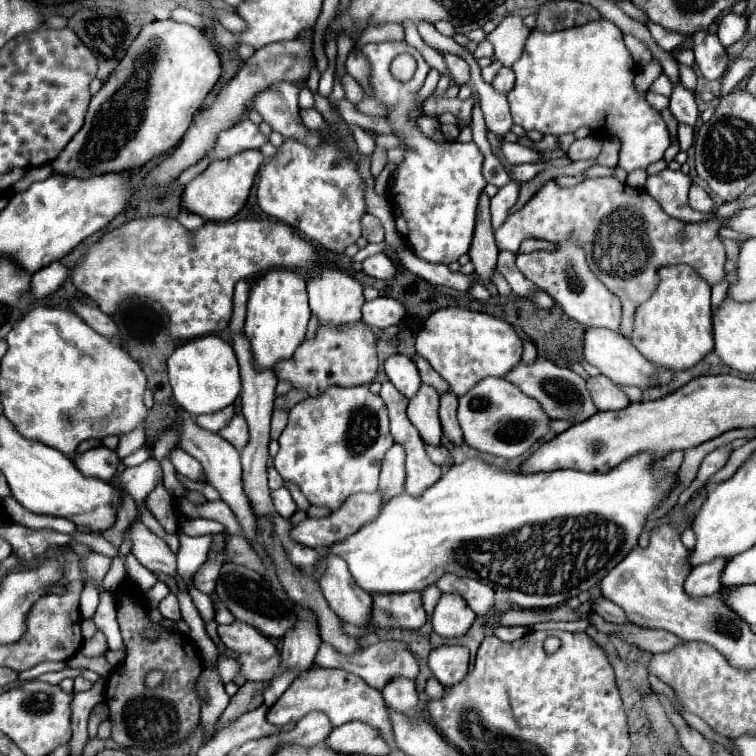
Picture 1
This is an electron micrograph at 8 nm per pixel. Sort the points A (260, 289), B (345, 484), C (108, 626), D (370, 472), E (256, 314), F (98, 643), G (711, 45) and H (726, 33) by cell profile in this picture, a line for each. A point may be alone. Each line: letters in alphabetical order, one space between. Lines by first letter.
A E
B D
C
F
G
H

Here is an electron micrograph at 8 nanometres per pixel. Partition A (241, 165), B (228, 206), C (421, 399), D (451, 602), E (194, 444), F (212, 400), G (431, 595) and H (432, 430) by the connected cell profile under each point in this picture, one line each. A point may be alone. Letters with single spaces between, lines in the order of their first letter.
A B
C H
D
E
F
G

